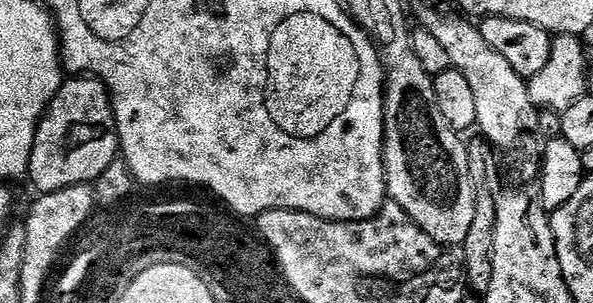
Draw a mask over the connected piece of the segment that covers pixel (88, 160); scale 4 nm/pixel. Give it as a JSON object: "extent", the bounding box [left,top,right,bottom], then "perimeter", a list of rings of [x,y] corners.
{"extent":[28,75,119,194],"perimeter":[[[74,75],[63,80],[60,91],[56,91],[52,103],[46,108],[38,125],[28,180],[38,188],[39,194],[64,191],[64,187],[73,185],[90,185],[97,181],[100,175],[104,175],[104,171],[108,171],[110,164],[119,160],[119,157],[118,128],[114,110],[110,107],[110,93],[107,92],[106,85],[97,77],[89,75]]]}

